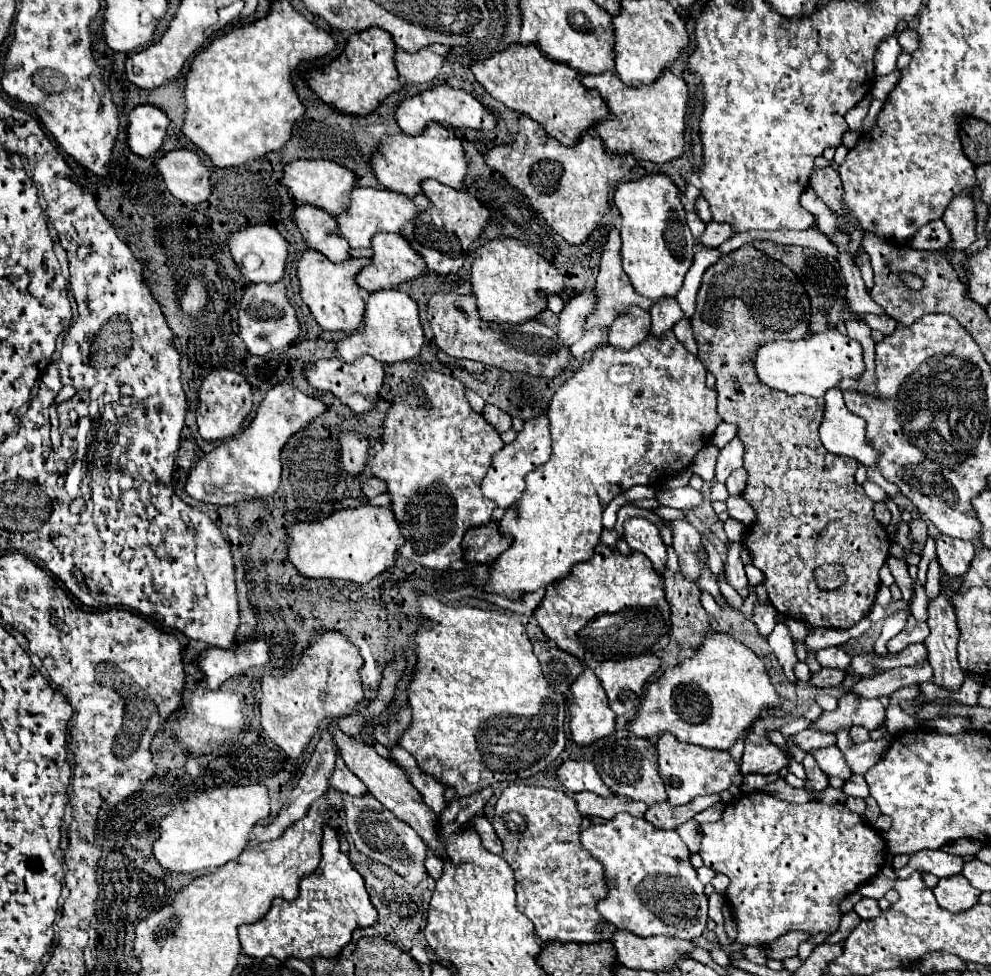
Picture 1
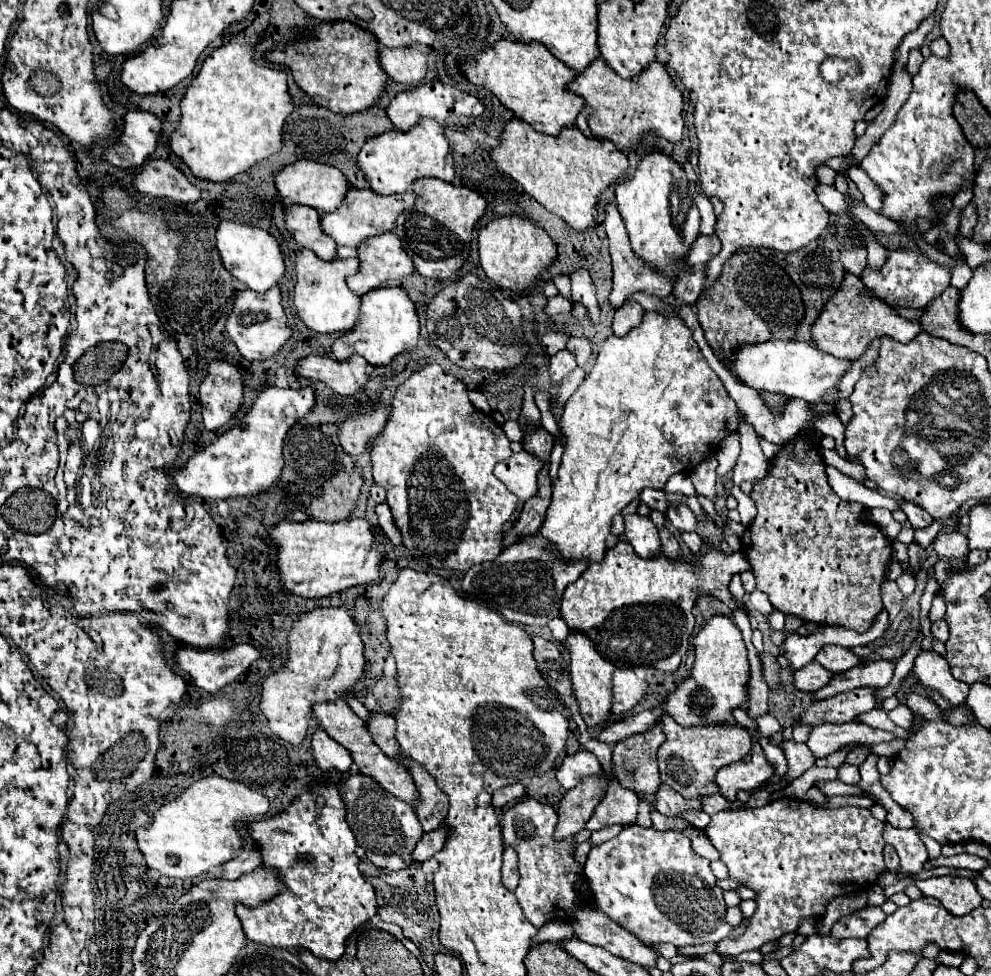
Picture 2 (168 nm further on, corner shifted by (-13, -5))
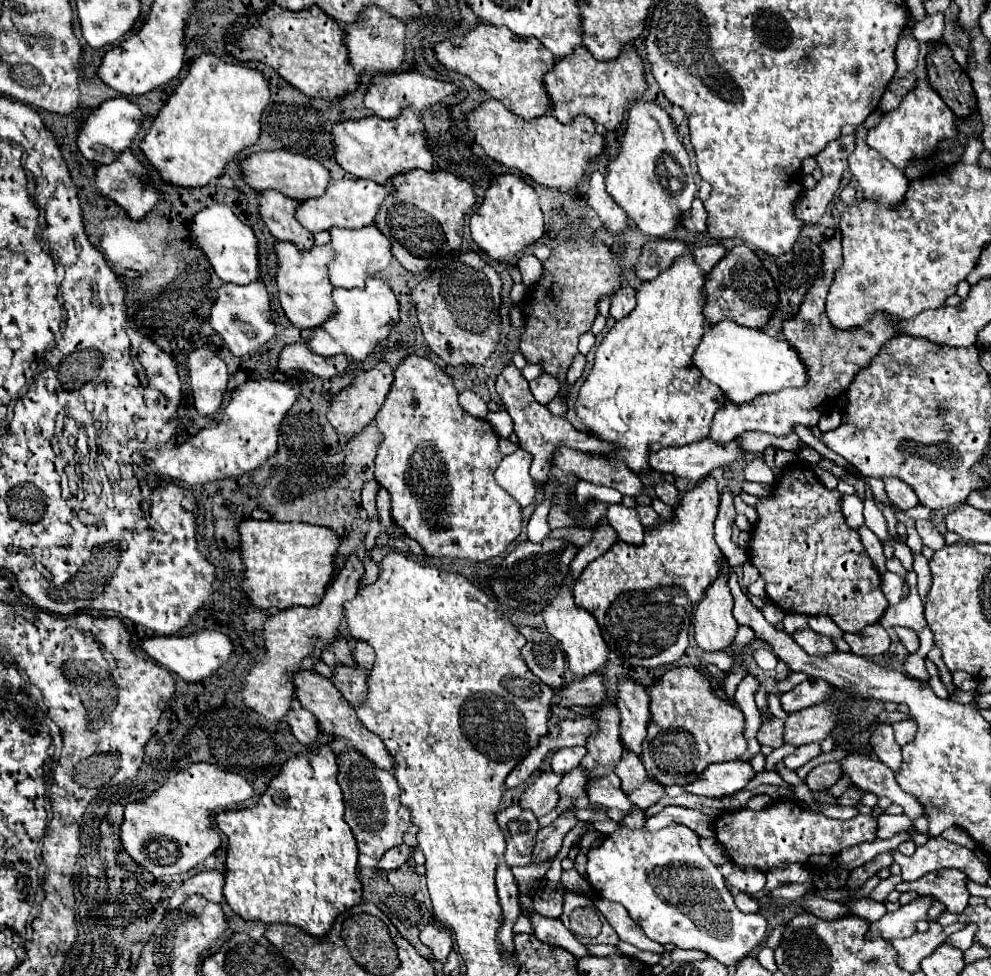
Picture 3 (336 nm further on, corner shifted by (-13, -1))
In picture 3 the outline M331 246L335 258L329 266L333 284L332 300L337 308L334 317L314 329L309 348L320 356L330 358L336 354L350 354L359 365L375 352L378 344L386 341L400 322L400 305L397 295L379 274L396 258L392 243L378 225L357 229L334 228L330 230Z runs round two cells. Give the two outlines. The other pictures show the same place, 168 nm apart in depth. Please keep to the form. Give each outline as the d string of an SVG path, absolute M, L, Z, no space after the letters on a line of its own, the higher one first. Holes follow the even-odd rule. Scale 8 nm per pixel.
M378 225L357 229L334 228L330 230L330 235L335 258L329 266L329 278L334 288L364 287L367 278L379 276L382 270L387 269L396 260L391 240L379 230Z
M379 276L367 278L364 287L334 288L332 300L337 308L334 317L314 329L309 348L320 356L330 358L336 354L350 354L359 365L375 352L378 344L386 341L400 322L397 295Z

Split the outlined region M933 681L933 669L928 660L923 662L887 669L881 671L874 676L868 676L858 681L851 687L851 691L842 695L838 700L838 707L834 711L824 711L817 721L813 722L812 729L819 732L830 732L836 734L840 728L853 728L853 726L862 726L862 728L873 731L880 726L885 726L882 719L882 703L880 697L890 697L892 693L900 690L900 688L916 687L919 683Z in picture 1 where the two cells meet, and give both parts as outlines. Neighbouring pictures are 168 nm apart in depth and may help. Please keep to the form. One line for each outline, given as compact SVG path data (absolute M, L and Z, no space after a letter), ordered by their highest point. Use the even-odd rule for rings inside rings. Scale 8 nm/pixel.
M928 660L923 662L887 669L874 676L868 676L851 687L851 692L860 698L890 697L900 688L916 687L919 683L933 681L933 669Z
M850 691L839 698L838 707L834 711L824 711L811 728L833 734L840 728L853 726L862 726L873 731L885 726L882 706L879 698L860 698Z

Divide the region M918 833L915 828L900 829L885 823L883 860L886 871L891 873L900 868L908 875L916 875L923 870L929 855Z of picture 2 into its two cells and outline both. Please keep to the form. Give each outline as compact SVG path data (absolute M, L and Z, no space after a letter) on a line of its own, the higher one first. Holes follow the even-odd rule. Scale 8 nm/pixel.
M885 823L884 842L895 848L900 858L900 869L908 875L921 872L925 861L929 859L926 846L918 833L915 828L900 829Z
M886 844L883 849L883 860L886 871L890 873L893 872L893 870L897 870L897 868L900 868L899 855L896 854L895 848L889 844Z

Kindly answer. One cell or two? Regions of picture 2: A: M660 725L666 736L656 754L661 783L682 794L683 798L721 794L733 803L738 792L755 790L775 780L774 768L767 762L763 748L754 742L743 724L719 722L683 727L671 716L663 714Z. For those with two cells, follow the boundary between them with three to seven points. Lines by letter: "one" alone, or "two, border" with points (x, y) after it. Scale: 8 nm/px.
A: two, border (754, 742), (745, 757), (727, 764), (717, 771), (715, 782), (718, 787), (718, 793)

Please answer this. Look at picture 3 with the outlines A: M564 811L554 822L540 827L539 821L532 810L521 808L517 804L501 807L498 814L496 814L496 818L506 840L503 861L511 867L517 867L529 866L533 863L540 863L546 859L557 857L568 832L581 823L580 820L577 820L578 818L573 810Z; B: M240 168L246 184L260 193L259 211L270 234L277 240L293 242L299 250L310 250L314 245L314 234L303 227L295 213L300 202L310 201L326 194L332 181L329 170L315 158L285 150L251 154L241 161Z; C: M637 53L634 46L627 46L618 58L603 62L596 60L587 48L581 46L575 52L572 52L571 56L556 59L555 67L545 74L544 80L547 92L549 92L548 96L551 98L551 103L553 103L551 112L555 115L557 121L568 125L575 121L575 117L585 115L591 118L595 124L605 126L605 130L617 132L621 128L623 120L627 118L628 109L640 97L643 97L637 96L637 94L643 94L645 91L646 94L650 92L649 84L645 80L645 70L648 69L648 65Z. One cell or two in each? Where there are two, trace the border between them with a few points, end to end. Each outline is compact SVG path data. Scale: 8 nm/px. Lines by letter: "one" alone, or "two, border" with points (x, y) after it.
A: two, border (540, 827), (534, 839), (534, 862)
B: two, border (260, 193), (265, 189), (276, 189), (299, 203)
C: one

